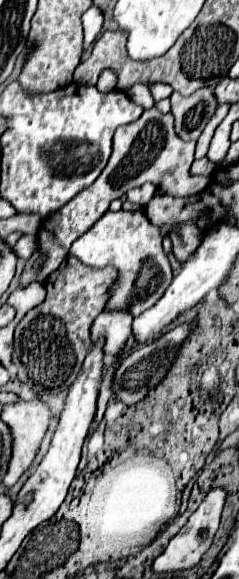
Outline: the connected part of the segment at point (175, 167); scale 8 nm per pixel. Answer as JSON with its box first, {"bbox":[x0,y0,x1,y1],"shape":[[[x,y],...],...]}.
{"bbox":[38,108,210,280],"shape":[[[150,108],[150,110],[144,110],[142,118],[138,118],[136,122],[118,128],[114,134],[112,158],[108,166],[102,170],[102,174],[96,178],[96,182],[88,186],[88,190],[82,190],[80,194],[76,194],[76,198],[72,198],[72,202],[68,202],[64,210],[58,210],[58,214],[50,216],[42,224],[38,232],[38,238],[40,238],[38,254],[46,252],[48,260],[46,260],[46,266],[42,264],[38,280],[44,280],[44,274],[48,276],[50,272],[54,272],[68,256],[70,244],[78,236],[82,236],[108,210],[108,204],[112,200],[122,198],[128,190],[138,188],[146,182],[152,182],[166,194],[180,196],[180,198],[204,190],[210,178],[190,174],[190,166],[194,162],[192,158],[194,158],[194,144],[178,138],[174,130],[174,118],[170,112],[162,114],[158,108]]]}

